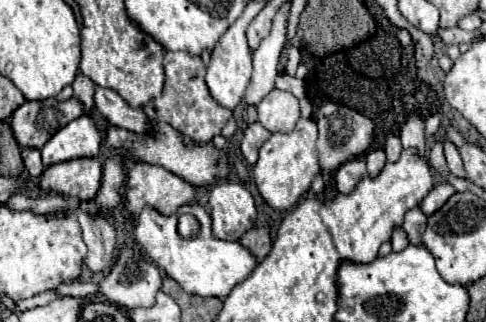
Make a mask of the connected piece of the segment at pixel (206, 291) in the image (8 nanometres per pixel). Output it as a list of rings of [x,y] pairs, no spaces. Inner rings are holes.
[[[182,205],[174,215],[164,217],[156,213],[150,207],[144,207],[144,211],[138,217],[138,223],[134,223],[134,239],[146,249],[146,253],[154,259],[154,263],[166,271],[168,277],[172,277],[186,293],[196,293],[200,297],[218,297],[226,299],[230,289],[244,281],[252,269],[258,265],[258,259],[240,243],[240,241],[222,241],[212,237],[212,219],[208,211],[198,205]],[[180,213],[194,213],[202,225],[200,235],[194,239],[182,239],[176,231],[176,223]]]

